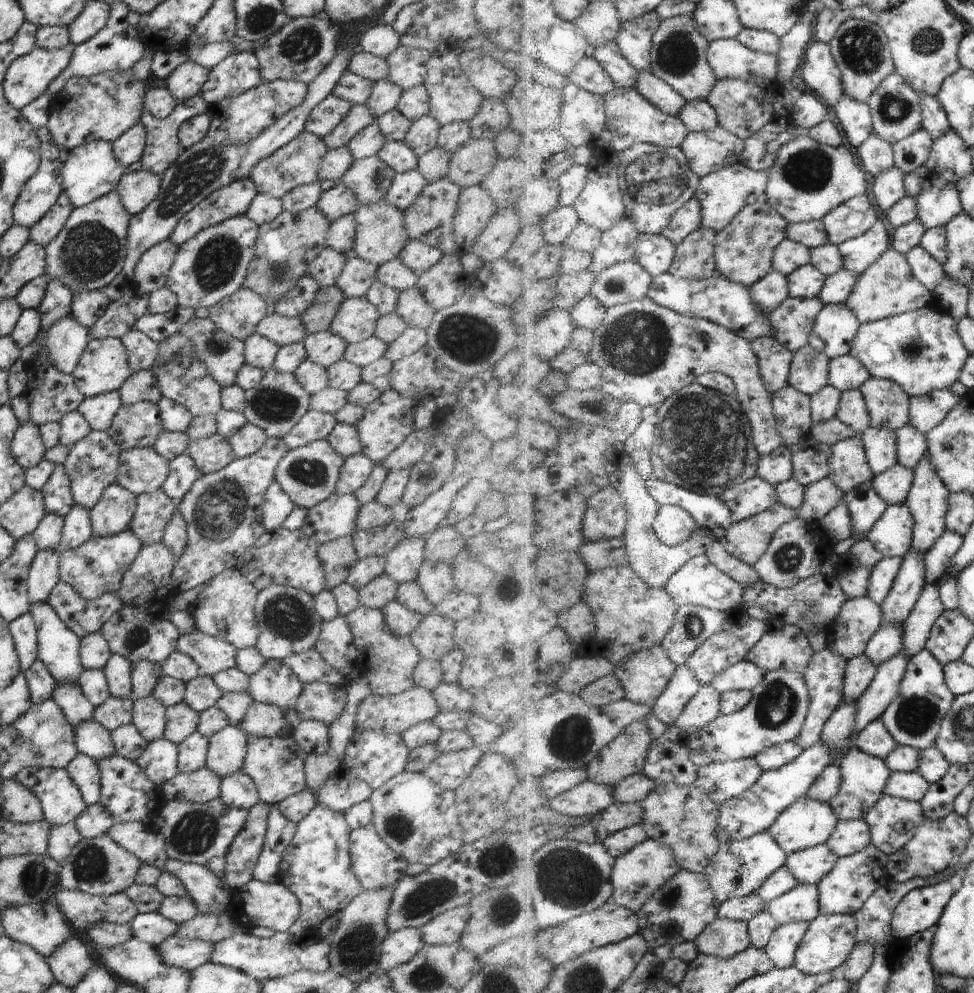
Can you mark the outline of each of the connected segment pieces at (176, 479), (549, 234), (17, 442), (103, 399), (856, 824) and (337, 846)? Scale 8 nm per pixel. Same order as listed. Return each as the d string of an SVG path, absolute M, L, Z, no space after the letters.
M183 454L169 462L169 476L161 490L170 498L184 498L192 489L193 483L202 474L188 454Z
M561 205L544 220L544 233L547 243L565 245L581 219L575 206Z
M20 423L11 443L16 463L26 472L44 459L45 450L38 426Z
M118 391L85 398L77 412L94 431L107 431L112 425L116 412L123 406Z
M864 818L841 820L827 844L839 858L856 855L873 844L871 826Z
M317 804L297 823L292 843L279 865L281 883L286 886L299 903L300 915L287 931L297 941L317 936L320 924L332 915L339 915L344 908L364 892L361 883L351 870L349 837L351 829L342 813Z

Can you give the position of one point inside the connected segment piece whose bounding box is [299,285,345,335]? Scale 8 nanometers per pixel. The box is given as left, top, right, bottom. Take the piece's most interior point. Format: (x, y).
(319, 316)

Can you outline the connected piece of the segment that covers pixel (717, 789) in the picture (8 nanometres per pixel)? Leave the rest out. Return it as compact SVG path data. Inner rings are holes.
M757 758L730 760L710 767L699 768L697 786L707 791L717 804L741 798L760 781L765 774Z

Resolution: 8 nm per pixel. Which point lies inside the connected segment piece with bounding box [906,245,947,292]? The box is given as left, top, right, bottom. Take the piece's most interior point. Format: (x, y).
(928, 269)

